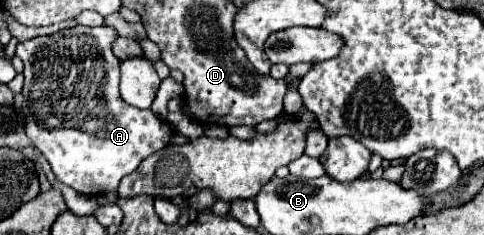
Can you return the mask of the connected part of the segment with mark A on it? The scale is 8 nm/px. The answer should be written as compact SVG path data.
M74 27L50 37L18 43L16 55L24 61L24 119L26 135L34 147L48 159L58 181L82 195L98 195L116 191L120 181L138 169L138 165L152 153L170 145L172 127L156 117L152 109L130 107L120 95L120 59L112 53L116 31L112 27Z

